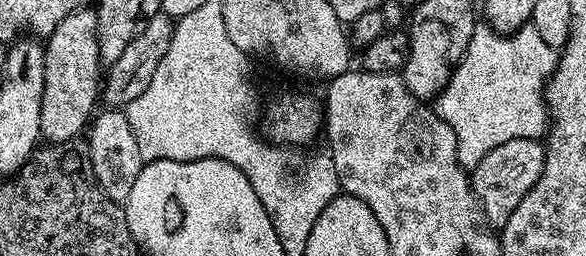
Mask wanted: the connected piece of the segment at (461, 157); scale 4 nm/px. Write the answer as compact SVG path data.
M477 25L474 33L470 37L470 45L468 51L460 58L460 63L452 70L452 76L443 91L438 96L438 114L444 118L446 125L450 125L450 129L454 129L454 137L458 145L458 161L466 169L471 169L478 165L478 161L482 161L482 157L486 157L486 153L490 153L490 149L498 149L498 145L502 145L511 139L540 139L541 136L549 130L550 116L548 113L548 102L544 100L544 87L548 84L548 78L554 73L556 61L558 58L557 48L546 45L546 41L542 41L542 37L538 37L538 29L534 29L530 25L525 25L519 31L511 33L501 33L493 31L487 25Z

